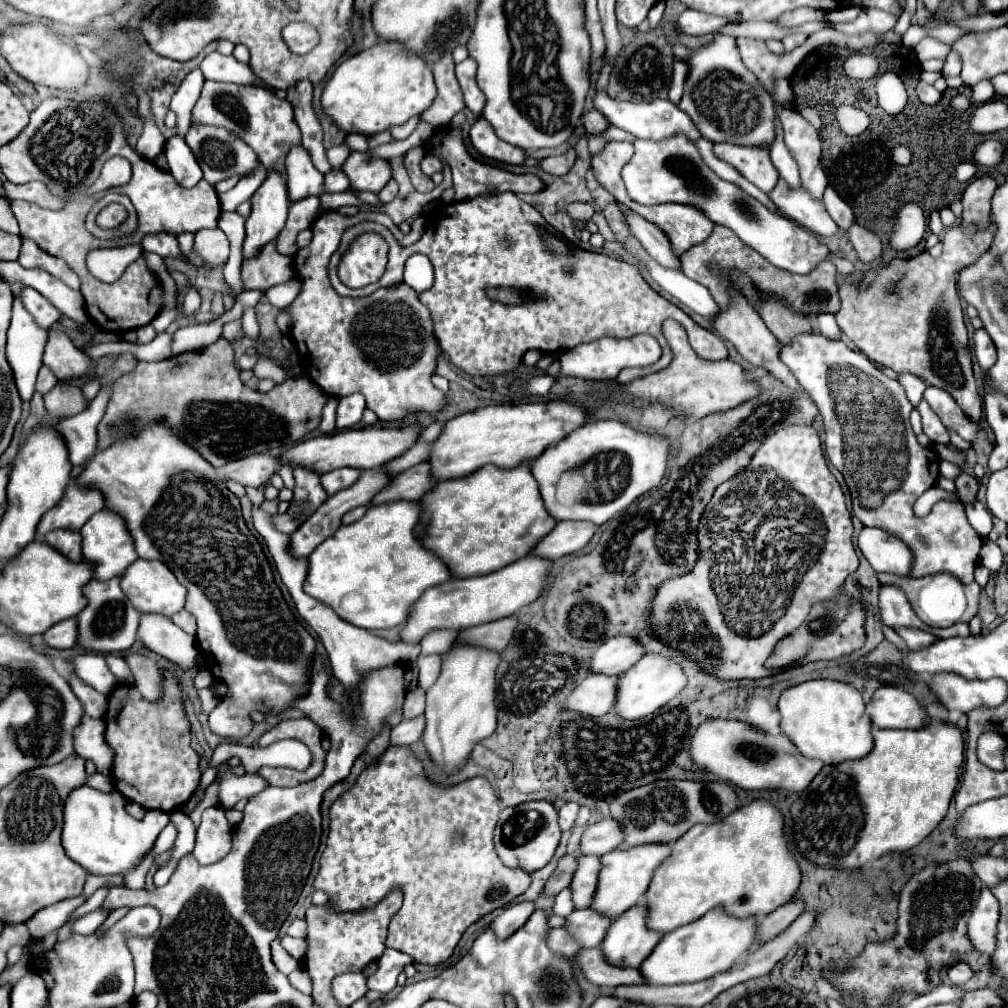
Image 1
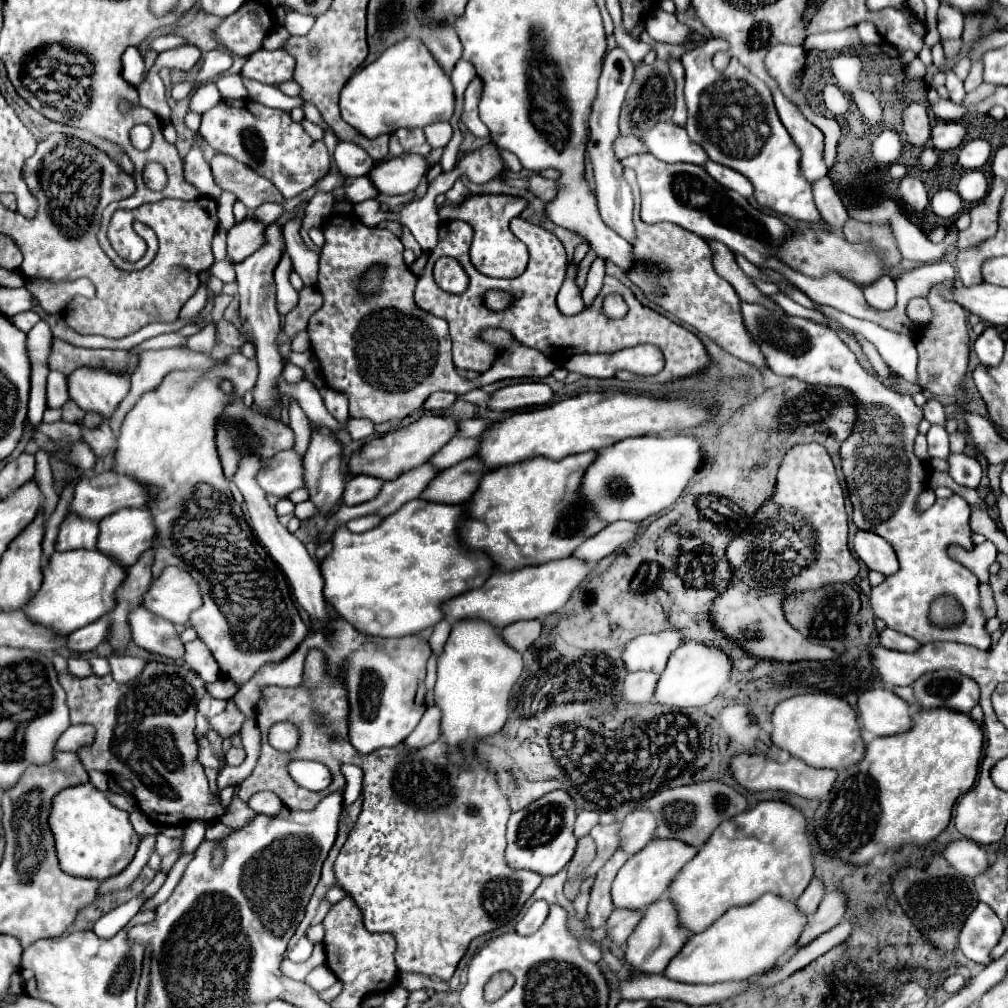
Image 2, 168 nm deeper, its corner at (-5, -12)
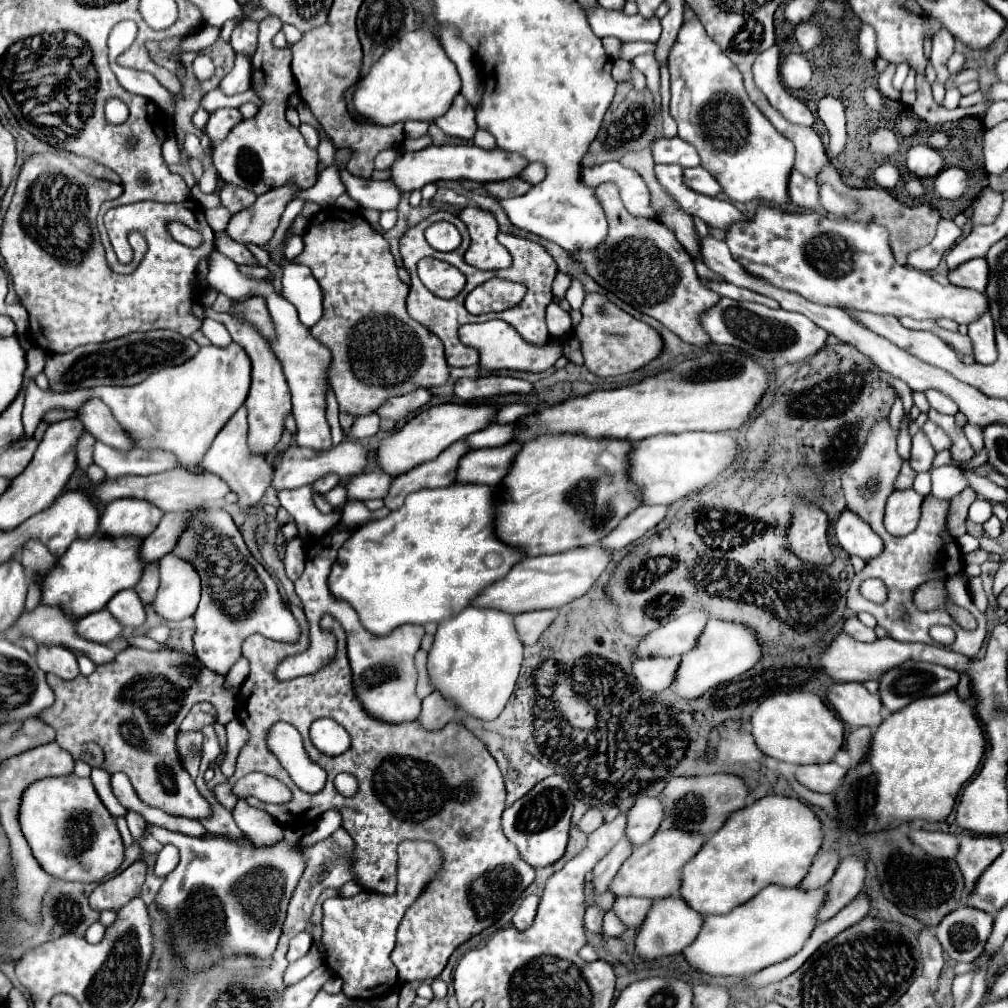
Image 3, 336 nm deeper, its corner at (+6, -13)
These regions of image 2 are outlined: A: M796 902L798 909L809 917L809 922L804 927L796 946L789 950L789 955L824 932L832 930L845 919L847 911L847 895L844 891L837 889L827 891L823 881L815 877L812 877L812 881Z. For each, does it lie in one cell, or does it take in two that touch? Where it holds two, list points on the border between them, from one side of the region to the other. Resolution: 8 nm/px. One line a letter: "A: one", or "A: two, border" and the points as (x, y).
A: two, border (827, 891), (822, 896), (815, 910), (808, 916)

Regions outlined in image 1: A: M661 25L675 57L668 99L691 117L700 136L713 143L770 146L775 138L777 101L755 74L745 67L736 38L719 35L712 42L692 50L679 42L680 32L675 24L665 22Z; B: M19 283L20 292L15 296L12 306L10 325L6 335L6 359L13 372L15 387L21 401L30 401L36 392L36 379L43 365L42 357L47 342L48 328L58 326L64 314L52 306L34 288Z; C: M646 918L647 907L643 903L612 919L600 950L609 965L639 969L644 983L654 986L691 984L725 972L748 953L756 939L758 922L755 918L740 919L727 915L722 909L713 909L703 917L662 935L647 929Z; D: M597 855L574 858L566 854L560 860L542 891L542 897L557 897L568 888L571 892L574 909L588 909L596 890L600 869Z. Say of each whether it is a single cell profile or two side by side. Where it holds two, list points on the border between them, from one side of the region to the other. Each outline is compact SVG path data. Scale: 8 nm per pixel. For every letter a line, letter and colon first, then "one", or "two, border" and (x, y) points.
A: two, border (675, 58), (682, 59), (689, 66), (678, 104)
B: two, border (26, 287), (21, 292), (22, 305), (40, 326), (47, 329)
C: two, border (662, 935), (642, 960), (638, 966), (639, 968)
D: two, border (577, 858), (572, 873), (568, 887)

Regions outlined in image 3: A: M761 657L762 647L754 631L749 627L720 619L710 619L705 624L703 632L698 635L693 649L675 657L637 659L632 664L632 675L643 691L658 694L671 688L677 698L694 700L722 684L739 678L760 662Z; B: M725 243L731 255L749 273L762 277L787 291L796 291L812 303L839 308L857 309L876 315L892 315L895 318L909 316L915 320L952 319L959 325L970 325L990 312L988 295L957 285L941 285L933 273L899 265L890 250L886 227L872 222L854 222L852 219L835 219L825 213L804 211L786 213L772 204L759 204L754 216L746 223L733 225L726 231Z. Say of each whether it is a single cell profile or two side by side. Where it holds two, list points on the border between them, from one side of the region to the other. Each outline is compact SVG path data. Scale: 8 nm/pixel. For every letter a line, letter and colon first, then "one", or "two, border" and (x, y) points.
A: two, border (678, 656), (673, 672), (670, 687)
B: one

